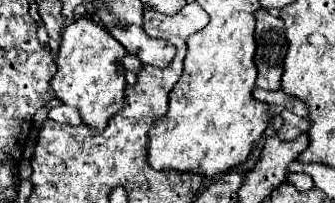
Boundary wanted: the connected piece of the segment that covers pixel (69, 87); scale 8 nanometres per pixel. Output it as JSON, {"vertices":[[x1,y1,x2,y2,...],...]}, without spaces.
{"vertices":[[77,19,65,27,61,37,61,49,57,55,57,73,51,79,55,95,65,103,79,109,83,123,103,131,109,119,125,105,125,69,121,65,127,51,103,31,103,23,91,19]]}

